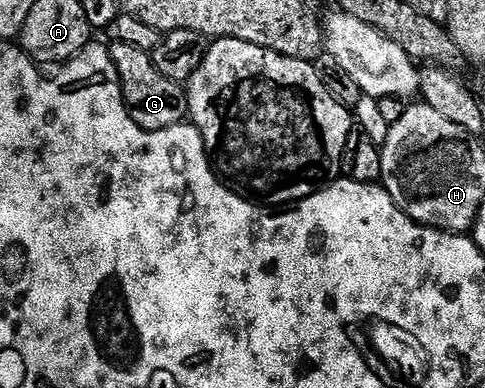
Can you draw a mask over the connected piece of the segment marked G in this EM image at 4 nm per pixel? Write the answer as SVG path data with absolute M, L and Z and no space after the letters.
M114 42L109 46L109 55L121 81L125 106L129 110L131 120L135 120L141 130L162 130L180 126L186 121L186 87L163 76L153 63L152 53L141 51L132 44Z

